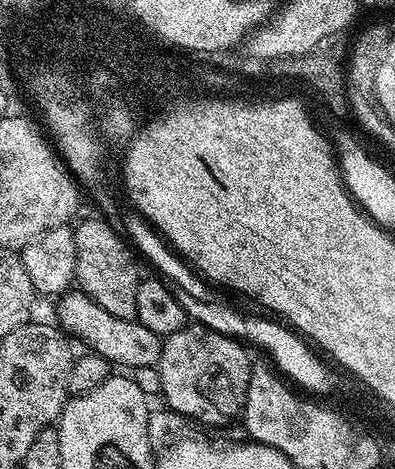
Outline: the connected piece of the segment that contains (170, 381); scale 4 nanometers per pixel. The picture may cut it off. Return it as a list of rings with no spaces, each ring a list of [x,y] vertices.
[[[187,325],[165,336],[156,374],[162,381],[167,405],[190,419],[199,419],[214,427],[229,419],[237,420],[246,408],[248,397],[252,366],[249,353],[247,344],[241,339],[233,339],[231,335],[213,331],[211,327]]]

